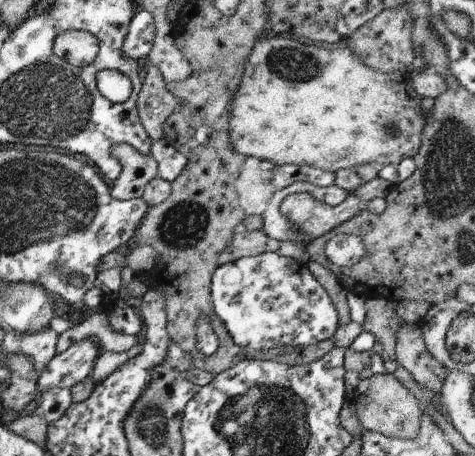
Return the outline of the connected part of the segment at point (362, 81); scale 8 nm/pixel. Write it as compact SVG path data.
M283 35L271 39L263 38L261 41L257 41L256 49L252 50L248 60L245 61L243 89L233 93L229 119L231 149L241 155L245 155L245 157L251 156L260 160L269 160L277 165L295 164L299 167L308 165L309 167L328 172L351 169L351 167L358 167L365 165L365 163L374 164L378 168L385 165L396 167L403 159L407 159L407 157L413 158L419 151L422 131L426 121L426 117L423 117L425 111L421 109L422 97L417 95L413 88L411 93L407 91L408 82L408 76L402 73L381 73L381 71L367 67L365 63L361 63L361 58L348 47L345 47L345 49L327 49L325 47L317 47L317 45L306 45Z

